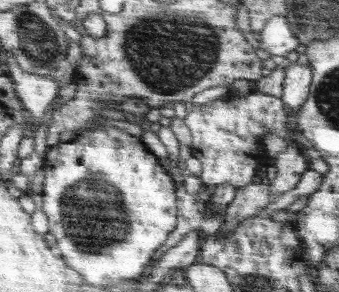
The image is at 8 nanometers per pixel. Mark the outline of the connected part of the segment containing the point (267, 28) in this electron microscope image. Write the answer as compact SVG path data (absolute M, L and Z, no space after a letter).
M285 16L268 19L257 38L260 41L260 51L265 56L286 56L301 45L298 37L290 29L290 23Z

